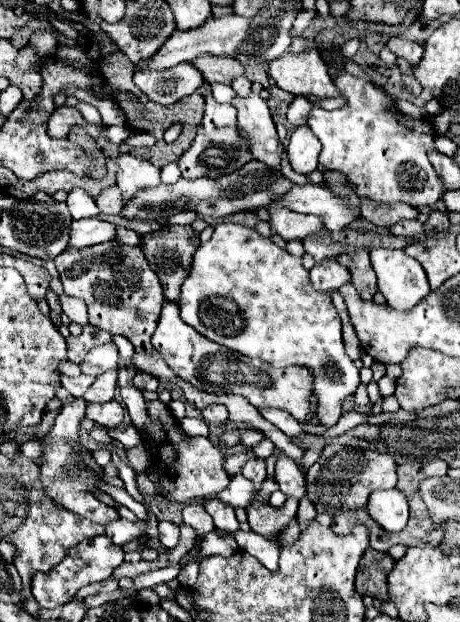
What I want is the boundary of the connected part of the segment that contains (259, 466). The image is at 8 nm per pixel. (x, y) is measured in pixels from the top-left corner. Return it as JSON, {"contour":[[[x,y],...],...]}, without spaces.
{"contour":[[[252,458],[252,460],[248,460],[248,462],[244,464],[244,468],[242,468],[242,474],[256,484],[256,494],[258,494],[260,484],[262,484],[264,478],[266,478],[266,462],[264,462],[262,458]]]}

